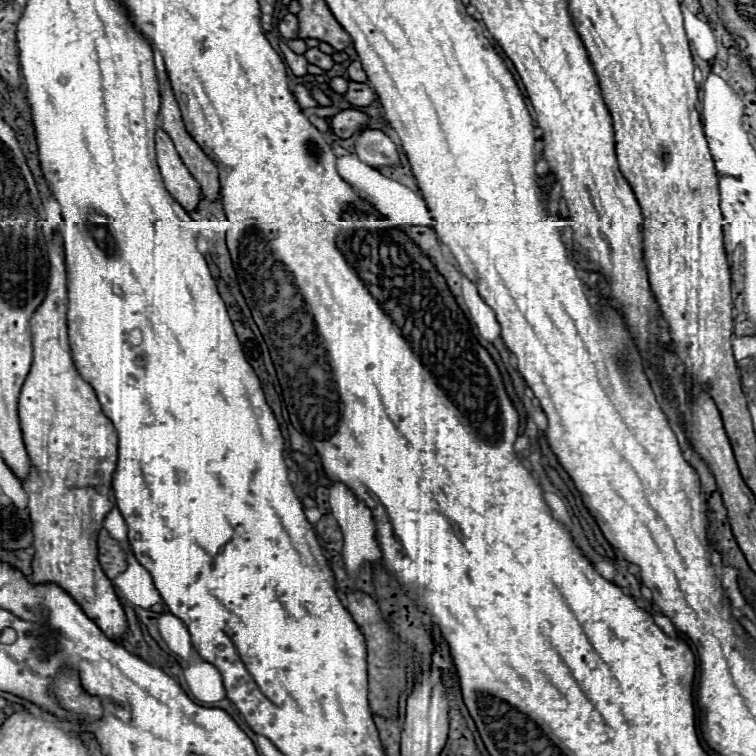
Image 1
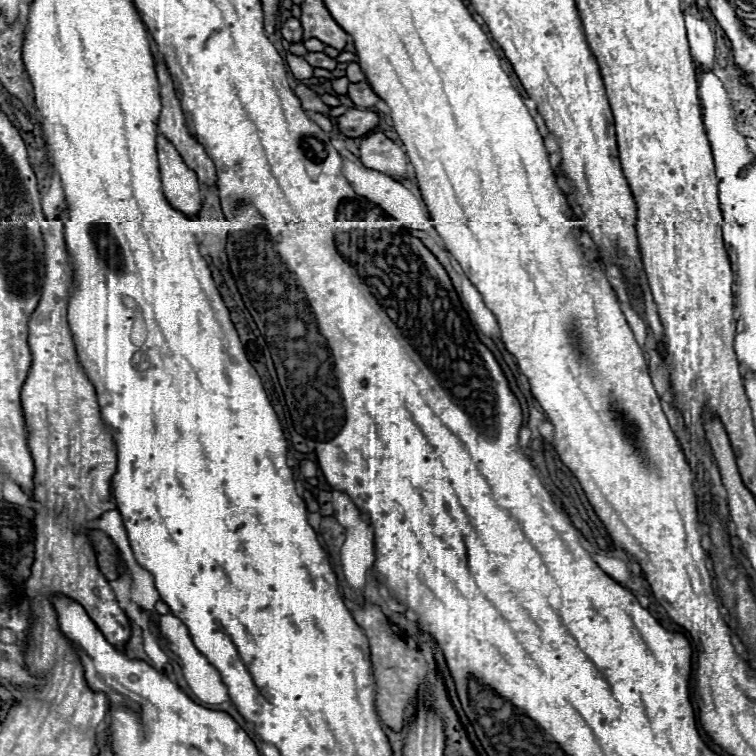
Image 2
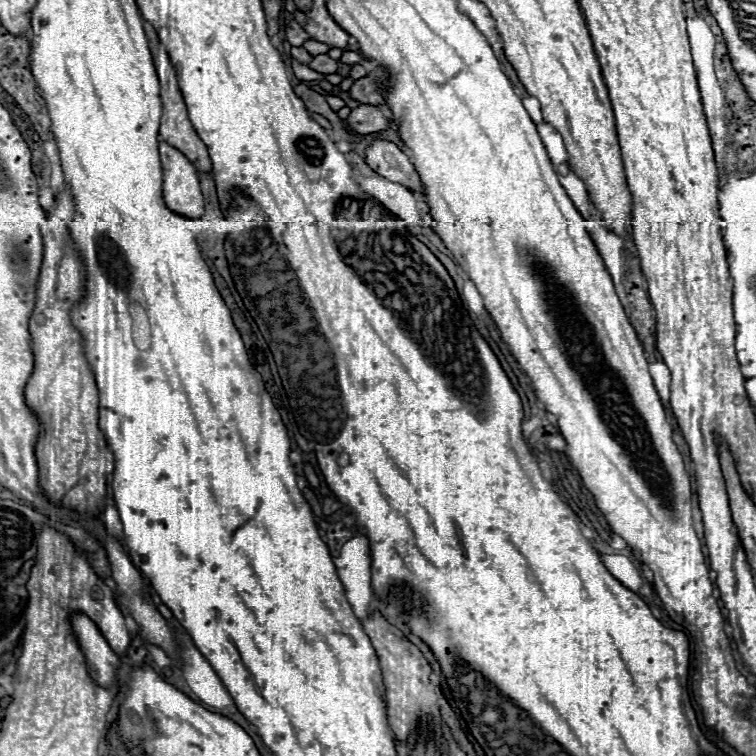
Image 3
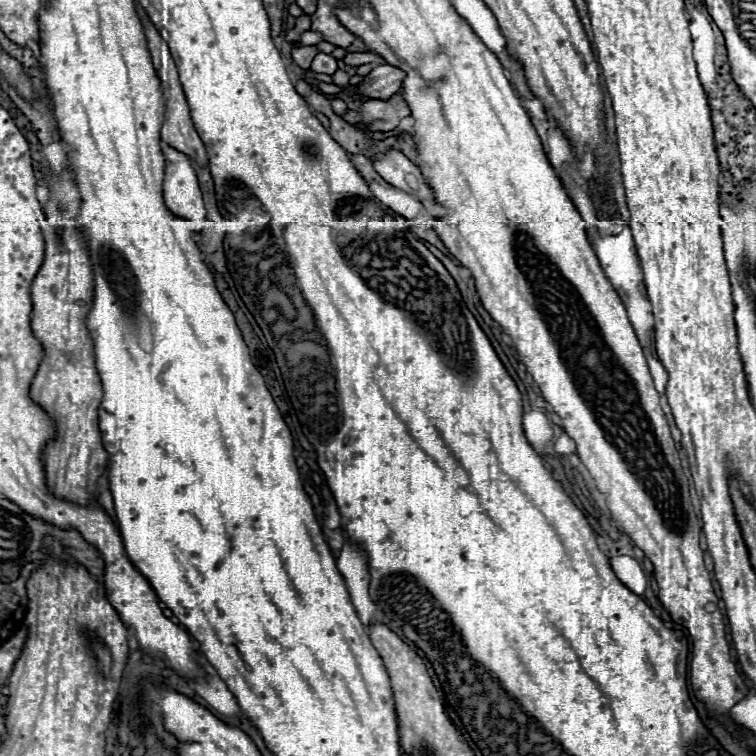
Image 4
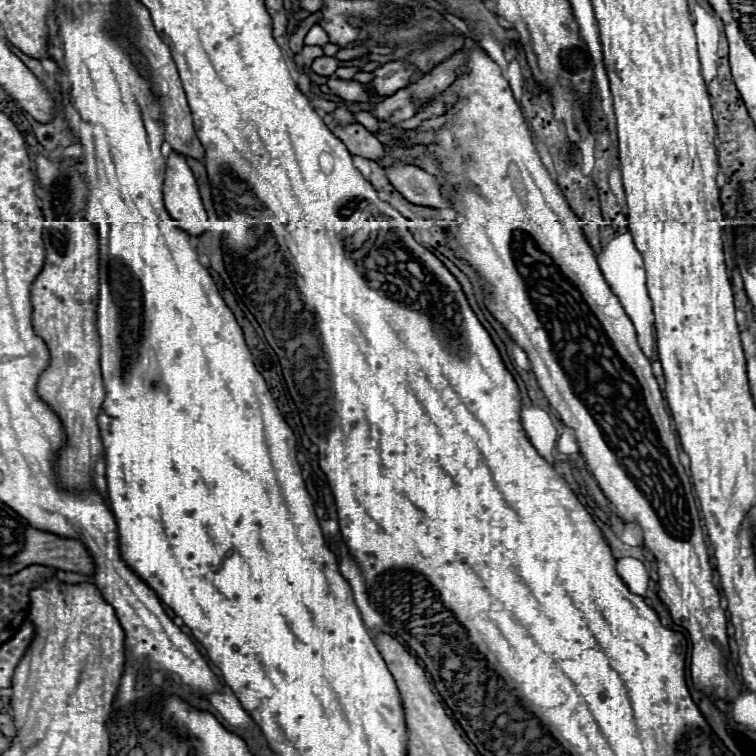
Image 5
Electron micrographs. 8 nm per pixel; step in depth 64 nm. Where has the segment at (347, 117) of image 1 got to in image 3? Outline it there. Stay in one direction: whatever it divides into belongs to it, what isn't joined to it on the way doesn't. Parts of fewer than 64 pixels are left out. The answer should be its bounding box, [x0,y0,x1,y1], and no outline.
[344,106,390,134]

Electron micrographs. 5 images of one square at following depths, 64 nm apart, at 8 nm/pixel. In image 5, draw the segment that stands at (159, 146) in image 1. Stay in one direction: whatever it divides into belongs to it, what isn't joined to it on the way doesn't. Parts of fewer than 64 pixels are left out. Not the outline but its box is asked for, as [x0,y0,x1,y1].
[164,152,212,236]

